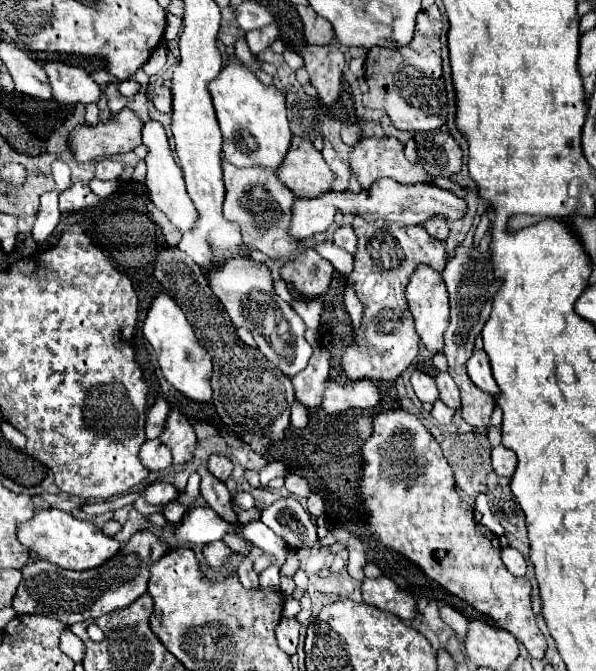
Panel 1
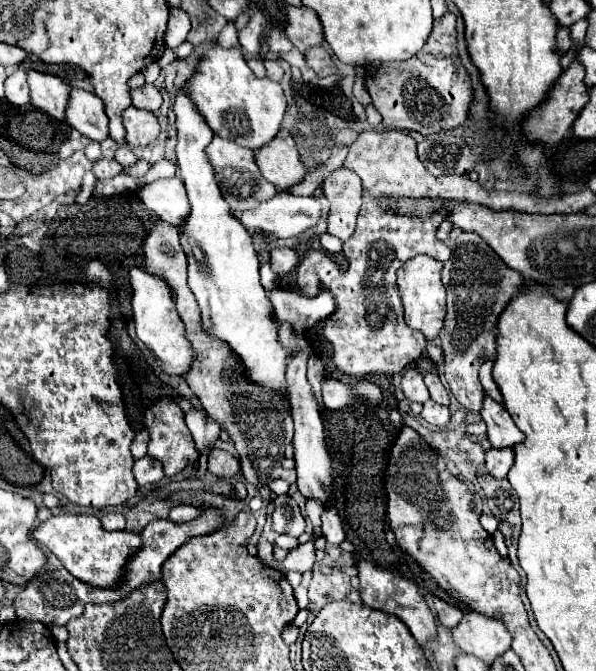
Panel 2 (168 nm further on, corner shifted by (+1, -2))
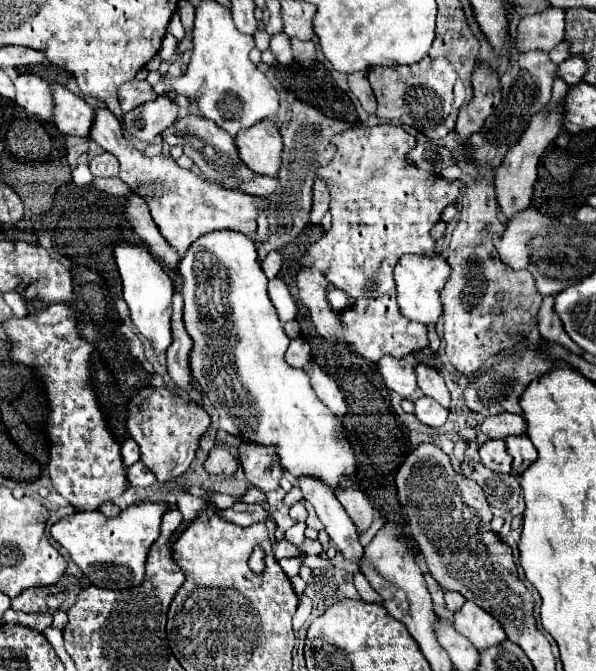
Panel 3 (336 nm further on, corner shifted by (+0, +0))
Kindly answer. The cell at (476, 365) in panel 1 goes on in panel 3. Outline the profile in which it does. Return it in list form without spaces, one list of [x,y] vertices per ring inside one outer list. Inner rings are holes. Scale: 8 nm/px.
[[[512,435],[506,439],[506,449],[512,455],[512,475],[518,477],[538,457],[532,441],[526,435]]]

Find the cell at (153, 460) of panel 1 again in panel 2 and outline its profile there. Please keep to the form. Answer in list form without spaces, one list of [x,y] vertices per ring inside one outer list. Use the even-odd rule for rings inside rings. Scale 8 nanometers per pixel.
[[[145,455],[145,457],[135,461],[133,475],[135,475],[137,483],[143,487],[143,485],[149,485],[149,483],[161,481],[165,477],[165,471],[163,471],[163,465],[157,459],[151,459],[149,455]]]

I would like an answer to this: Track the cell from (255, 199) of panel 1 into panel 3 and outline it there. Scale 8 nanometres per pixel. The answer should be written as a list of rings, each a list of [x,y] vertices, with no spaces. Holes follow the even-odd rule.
[[[186,115],[184,119],[178,119],[172,127],[164,129],[162,139],[170,147],[172,145],[182,145],[184,153],[194,159],[194,163],[200,167],[202,175],[206,179],[218,179],[218,183],[222,187],[236,189],[240,183],[252,179],[252,171],[240,161],[240,157],[236,153],[234,139],[228,137],[228,133],[224,133],[222,129],[218,129],[214,125],[214,121],[210,121],[210,119],[204,119],[200,115]]]

